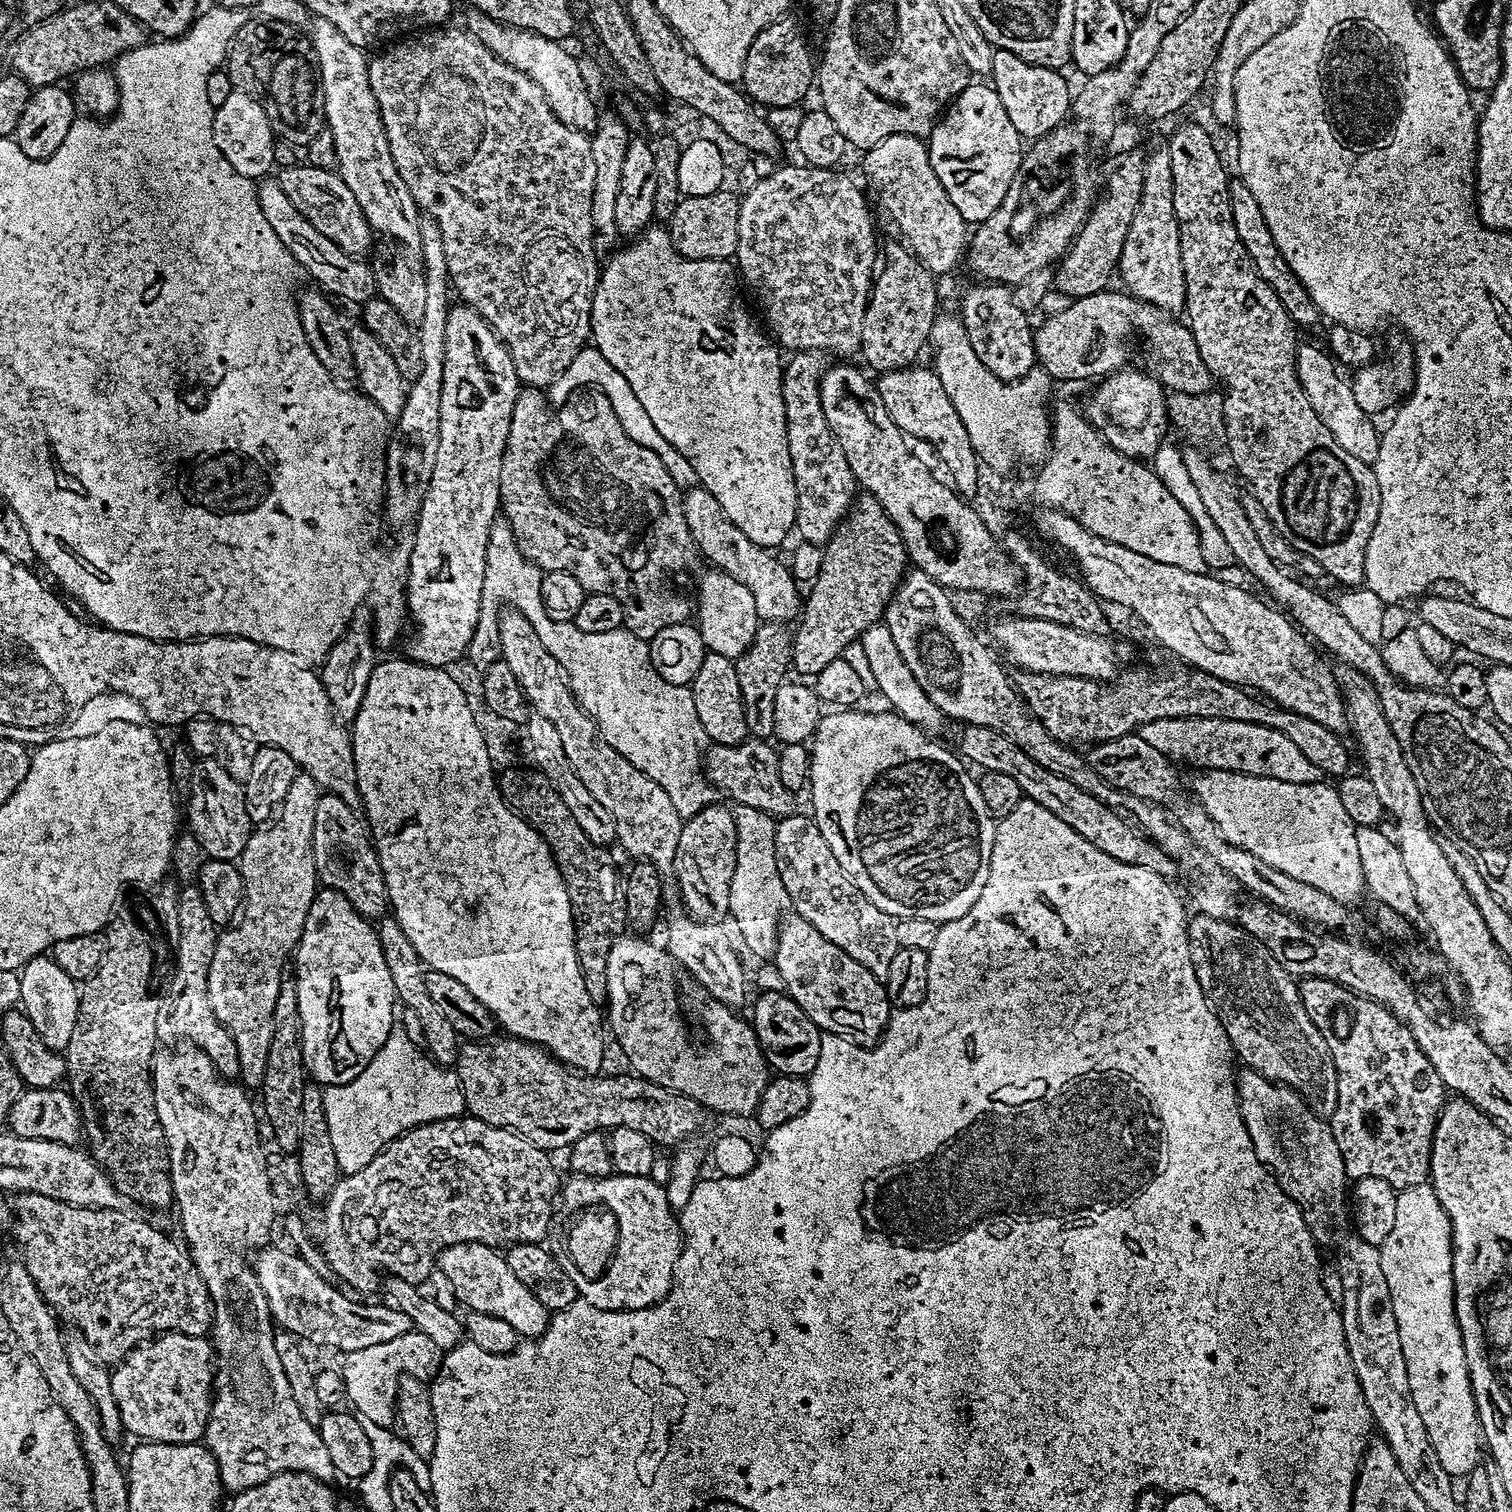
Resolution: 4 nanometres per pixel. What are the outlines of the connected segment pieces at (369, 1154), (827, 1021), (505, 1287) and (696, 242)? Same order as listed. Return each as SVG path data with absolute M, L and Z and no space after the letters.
M403 1026L393 1027L370 1066L366 1066L358 1078L324 1088L324 1117L341 1173L364 1169L384 1149L382 1132L396 1135L400 1122L410 1126L426 1124L432 1110L444 1110L446 1080L440 1074L441 1065L418 1049L418 1044L410 1040Z
M829 940L814 956L806 956L802 980L792 982L786 991L820 1027L821 1033L833 1032L861 1046L871 1046L885 1035L894 1011L885 981Z
M458 1244L455 1247L458 1254L466 1257L466 1267L470 1274L476 1273L477 1270L483 1270L486 1274L483 1276L483 1285L478 1290L477 1305L490 1310L491 1315L510 1322L510 1326L514 1326L521 1337L535 1338L548 1329L550 1309L541 1302L539 1295L525 1284L524 1279L512 1269L503 1255L496 1256L497 1249L493 1245Z
M721 190L701 196L684 196L676 201L674 214L666 222L668 239L687 260L731 261L738 246L739 195Z

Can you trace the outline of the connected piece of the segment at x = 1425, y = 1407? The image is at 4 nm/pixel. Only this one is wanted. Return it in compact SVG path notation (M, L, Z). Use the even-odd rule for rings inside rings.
M1431 1183L1411 1184L1397 1195L1396 1225L1394 1230L1390 1230L1386 1242L1379 1245L1379 1249L1382 1274L1386 1274L1386 1282L1390 1286L1402 1354L1410 1374L1414 1406L1418 1406L1418 1414L1422 1414L1430 1442L1444 1469L1453 1478L1467 1477L1477 1467L1480 1448L1482 1452L1482 1433L1480 1418L1476 1414L1476 1399L1472 1393L1472 1380L1468 1376L1464 1339L1456 1321L1456 1295L1452 1281L1452 1224Z

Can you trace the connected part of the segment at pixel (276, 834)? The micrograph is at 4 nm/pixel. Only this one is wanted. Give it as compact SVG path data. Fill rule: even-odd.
M301 771L294 778L294 782L290 782L290 790L286 790L286 798L281 802L275 819L267 826L257 827L253 831L238 858L240 877L244 879L242 911L239 913L240 925L237 928L225 927L219 933L216 942L218 950L294 950L299 944L300 936L304 933L308 911L316 901L318 891L318 877L312 853L312 835L314 812L318 810L321 795L322 789L315 778L309 772Z

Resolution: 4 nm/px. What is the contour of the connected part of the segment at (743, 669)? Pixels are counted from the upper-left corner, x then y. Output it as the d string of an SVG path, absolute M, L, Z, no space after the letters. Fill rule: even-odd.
M764 622L756 629L753 640L749 643L739 657L734 660L736 666L736 677L740 687L740 699L746 714L746 726L748 736L758 740L768 740L772 736L772 719L774 718L774 694L778 686L785 683L787 672L790 672L790 661L792 658L792 637L793 633L784 622Z

